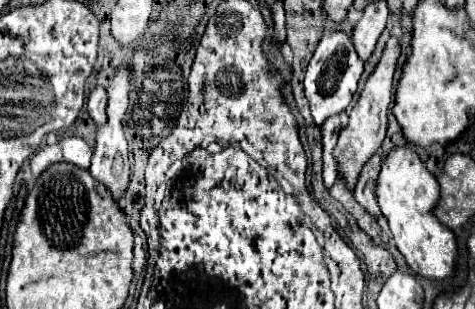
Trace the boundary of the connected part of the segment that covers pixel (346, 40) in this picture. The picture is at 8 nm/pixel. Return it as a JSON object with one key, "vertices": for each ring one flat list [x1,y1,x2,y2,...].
{"vertices":[[344,30,324,32,324,36,322,36,322,40,320,40,310,64,308,64,306,82,304,82,304,92,310,102,312,118,318,126,326,118,340,114,348,108,348,104,358,88,358,80,360,80,362,72,364,72,364,62,358,60,358,54,354,52,354,44,352,44,350,36]]}

